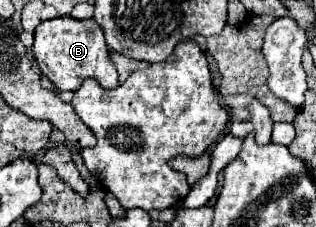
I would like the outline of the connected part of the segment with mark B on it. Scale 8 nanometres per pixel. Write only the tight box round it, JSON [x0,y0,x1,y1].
[34,16,118,90]

